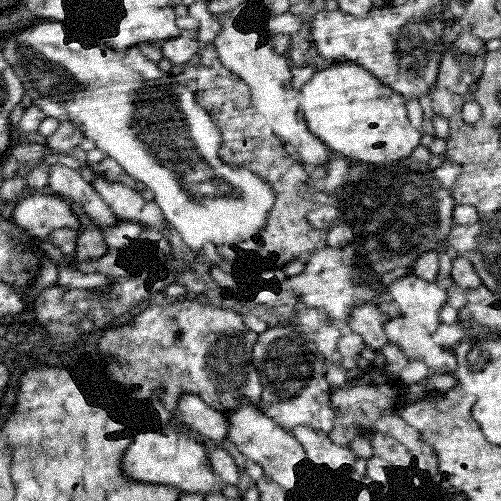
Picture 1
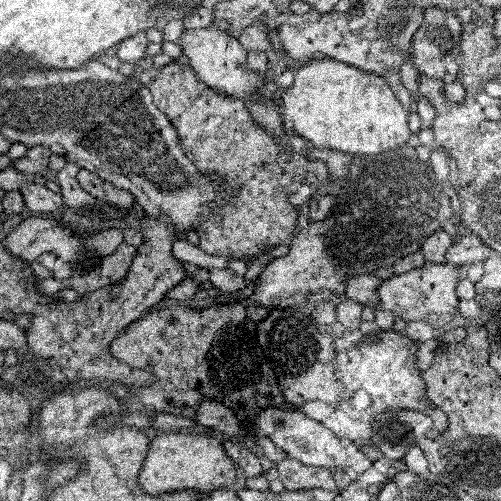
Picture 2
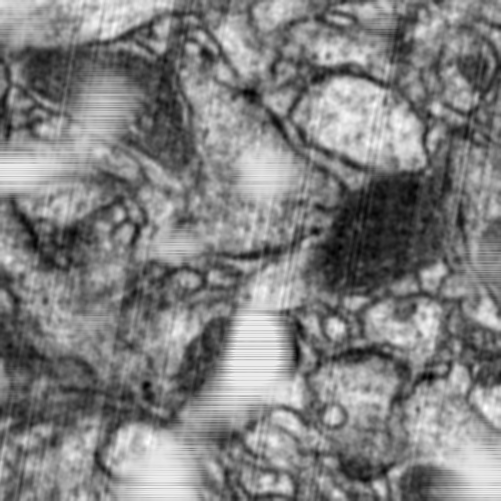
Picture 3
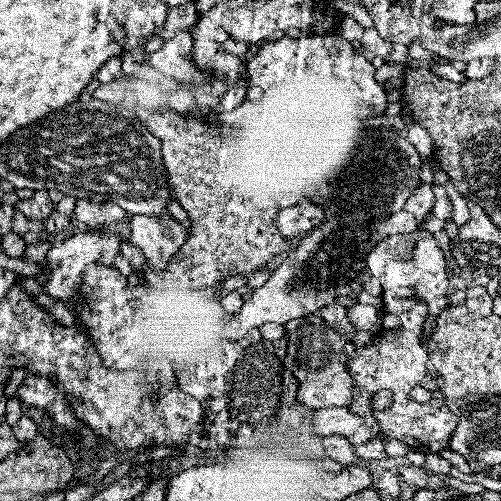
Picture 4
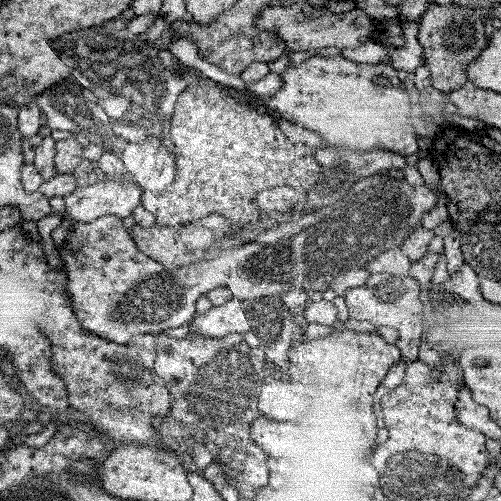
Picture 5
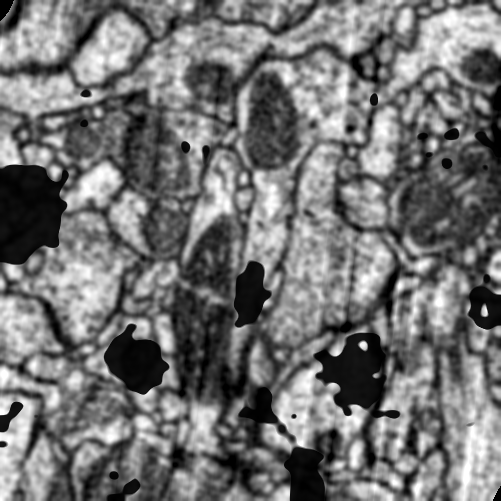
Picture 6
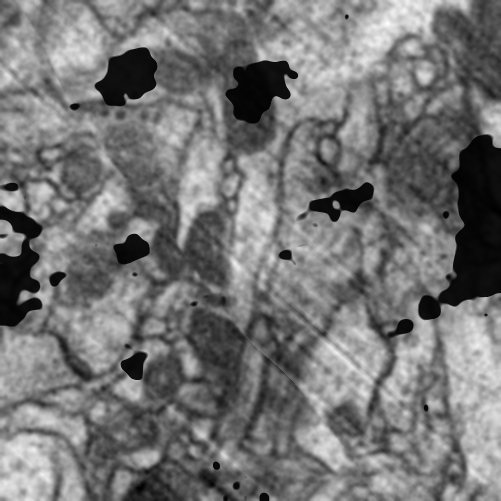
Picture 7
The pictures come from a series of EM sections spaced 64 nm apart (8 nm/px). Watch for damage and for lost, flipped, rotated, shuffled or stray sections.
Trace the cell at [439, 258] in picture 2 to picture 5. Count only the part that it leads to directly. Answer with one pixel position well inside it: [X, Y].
[415, 249]

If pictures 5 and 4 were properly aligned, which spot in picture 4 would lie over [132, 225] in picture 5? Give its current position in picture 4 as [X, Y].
[123, 261]

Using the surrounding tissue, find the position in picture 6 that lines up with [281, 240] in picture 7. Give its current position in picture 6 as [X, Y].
[290, 257]

